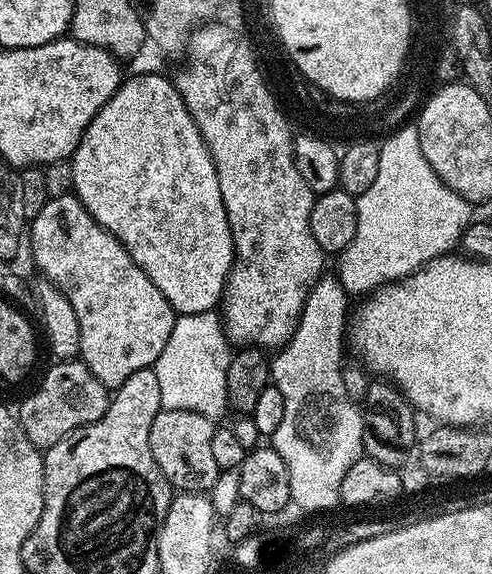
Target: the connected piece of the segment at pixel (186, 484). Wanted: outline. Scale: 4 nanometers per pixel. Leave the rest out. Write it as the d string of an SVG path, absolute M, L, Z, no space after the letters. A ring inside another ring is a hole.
M159 410L156 420L152 420L152 432L148 432L148 444L152 444L152 456L171 487L182 492L206 492L212 484L216 484L216 476L220 471L212 456L212 436L215 429L215 419L195 410Z

